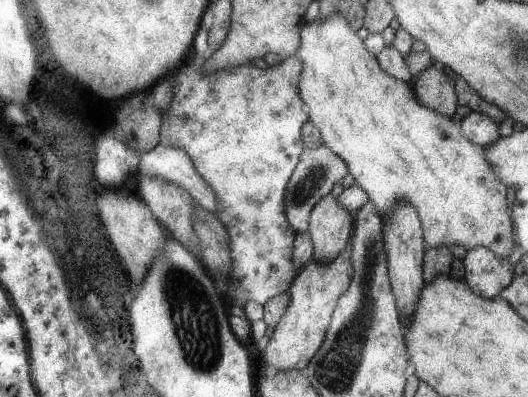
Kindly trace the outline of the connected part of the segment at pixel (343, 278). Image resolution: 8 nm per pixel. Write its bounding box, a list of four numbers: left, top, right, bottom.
[262,244,352,372]

